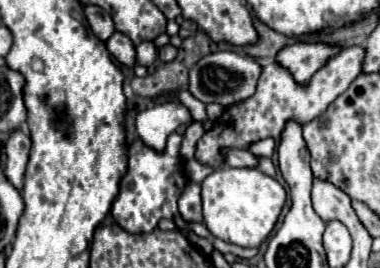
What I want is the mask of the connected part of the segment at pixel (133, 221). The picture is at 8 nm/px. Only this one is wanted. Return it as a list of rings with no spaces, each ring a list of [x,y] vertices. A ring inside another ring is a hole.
[[[171,133],[167,139],[167,149],[163,153],[155,153],[153,149],[141,145],[137,139],[129,147],[129,171],[121,179],[119,197],[113,203],[113,217],[115,221],[129,233],[149,233],[157,227],[161,217],[171,219],[177,213],[177,195],[179,187],[185,187],[187,177],[183,175],[183,165],[179,161],[179,145],[181,135]]]

